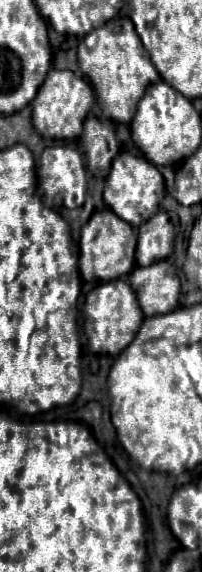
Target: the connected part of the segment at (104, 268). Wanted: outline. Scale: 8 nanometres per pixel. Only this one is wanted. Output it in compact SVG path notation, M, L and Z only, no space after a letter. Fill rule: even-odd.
M111 210L95 212L83 226L79 240L79 270L85 282L96 284L117 280L135 268L137 230Z

